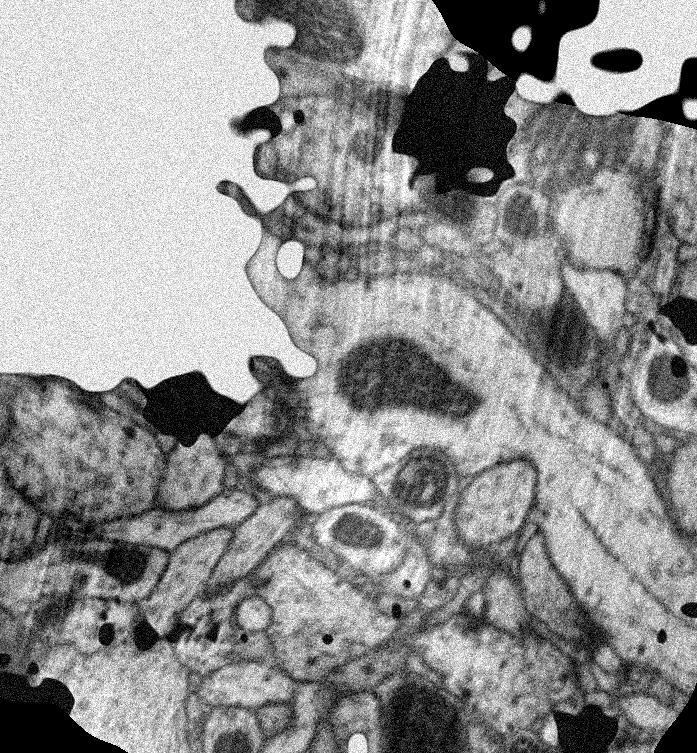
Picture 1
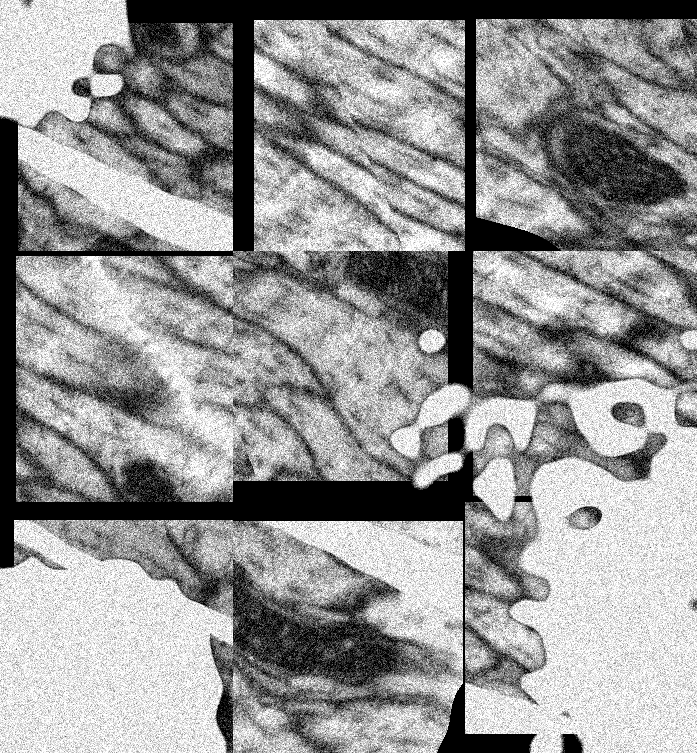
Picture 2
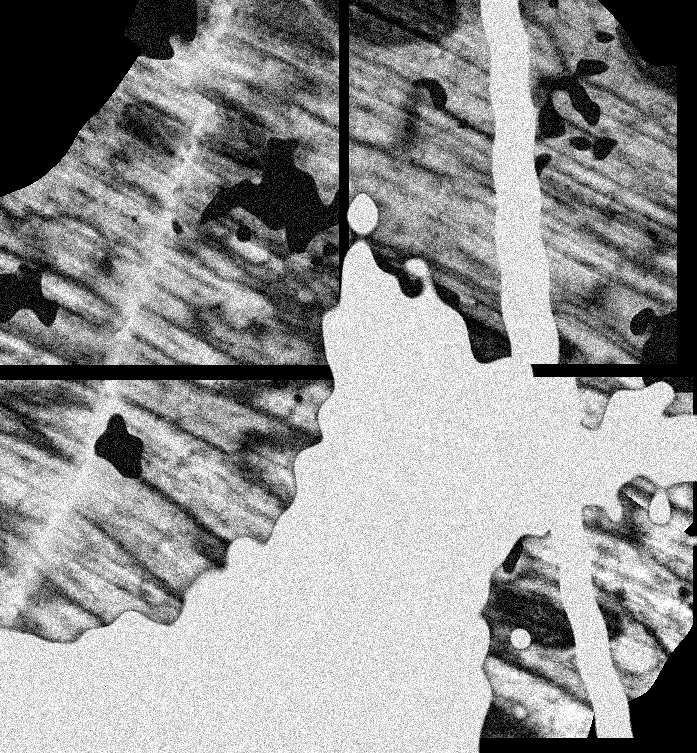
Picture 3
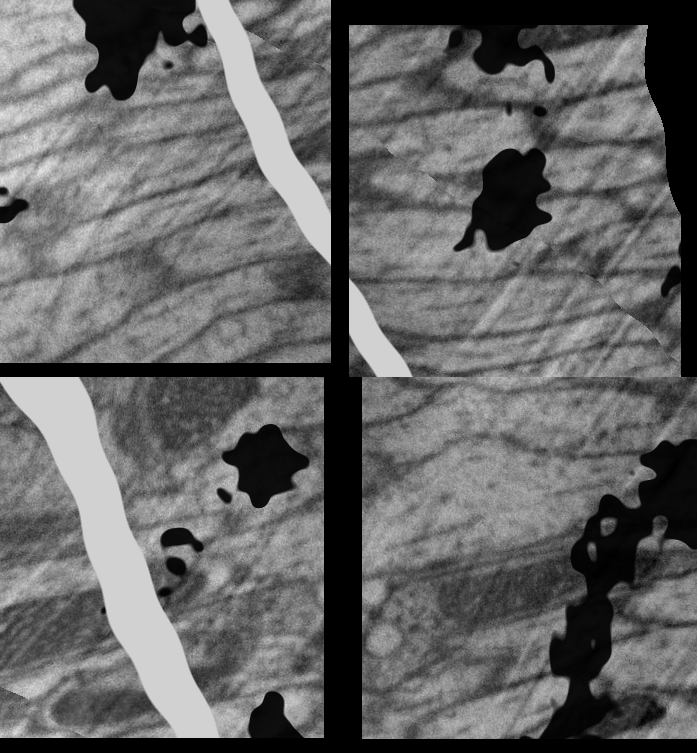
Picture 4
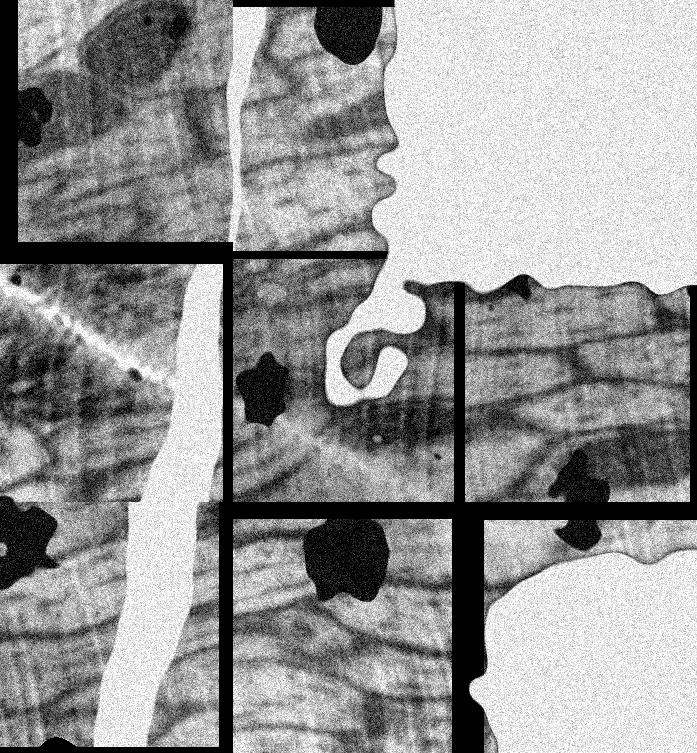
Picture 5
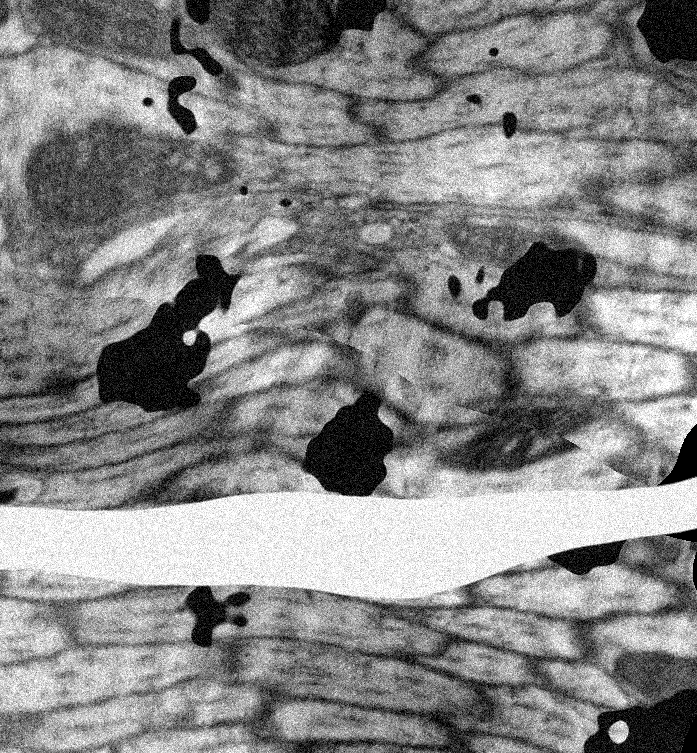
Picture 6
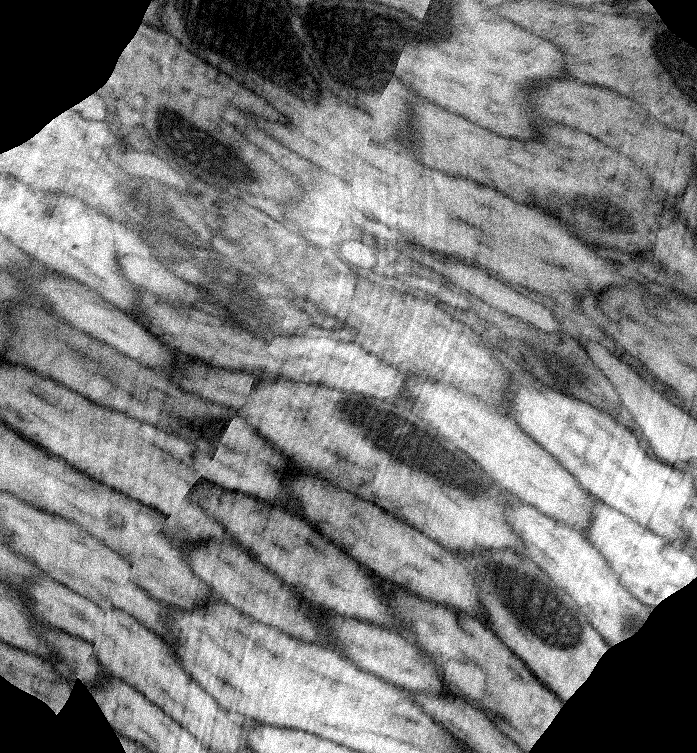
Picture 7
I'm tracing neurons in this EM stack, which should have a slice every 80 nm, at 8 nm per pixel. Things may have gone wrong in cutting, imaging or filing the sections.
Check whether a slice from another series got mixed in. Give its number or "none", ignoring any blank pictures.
1

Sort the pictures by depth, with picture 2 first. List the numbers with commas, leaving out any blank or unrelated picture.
2, 4, 6, 3, 7, 5

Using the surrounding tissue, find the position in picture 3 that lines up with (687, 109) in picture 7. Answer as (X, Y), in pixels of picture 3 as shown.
(655, 93)

